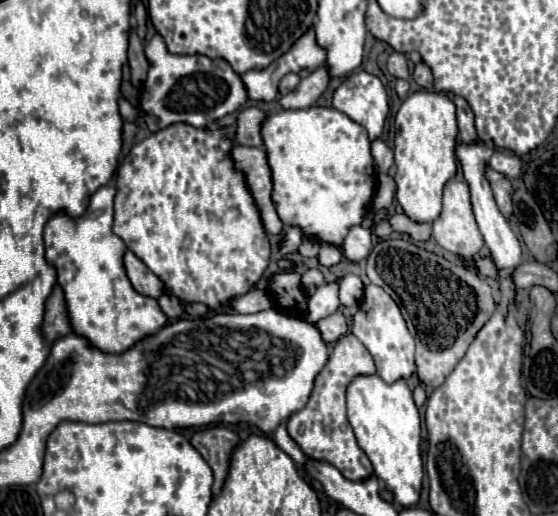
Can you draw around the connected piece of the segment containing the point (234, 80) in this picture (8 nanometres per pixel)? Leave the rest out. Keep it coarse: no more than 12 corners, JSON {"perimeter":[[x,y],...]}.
{"perimeter":[[146,42],[140,106],[152,132],[206,128],[248,100],[222,58]]}

